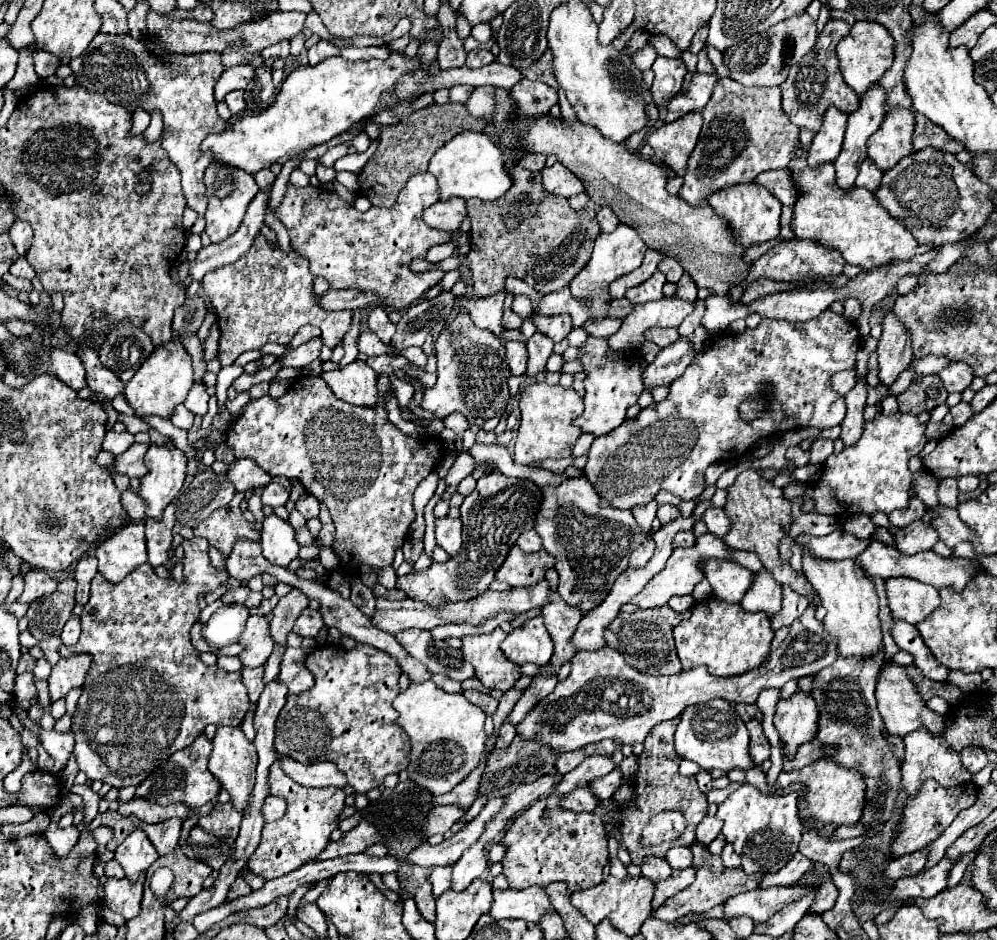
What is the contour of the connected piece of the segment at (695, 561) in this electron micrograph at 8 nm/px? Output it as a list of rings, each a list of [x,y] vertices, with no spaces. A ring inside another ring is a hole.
[[[711,533],[699,537],[693,547],[675,549],[673,555],[669,557],[665,569],[661,569],[661,571],[643,587],[643,591],[637,593],[637,595],[631,599],[631,603],[637,605],[639,609],[653,609],[653,607],[663,607],[673,595],[691,595],[693,587],[703,579],[703,571],[699,569],[699,563],[701,563],[703,559],[711,559],[711,557],[731,559],[731,555],[727,553],[727,545],[725,545],[719,537],[715,537],[715,535],[711,535]]]

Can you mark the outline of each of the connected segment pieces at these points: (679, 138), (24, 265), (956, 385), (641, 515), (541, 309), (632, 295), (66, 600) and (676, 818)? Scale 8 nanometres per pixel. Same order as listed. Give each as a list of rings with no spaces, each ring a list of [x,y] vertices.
[[[687,113],[687,117],[681,117],[679,121],[665,123],[657,131],[653,131],[647,137],[647,143],[655,151],[655,157],[671,167],[679,177],[687,171],[689,155],[695,149],[695,143],[701,133],[701,113]]]
[[[20,257],[14,262],[12,265],[12,273],[17,277],[26,277],[29,280],[36,276],[33,268],[25,260],[25,257]]]
[[[955,361],[955,365],[949,365],[947,369],[943,369],[943,373],[939,373],[939,377],[943,379],[945,389],[949,393],[963,393],[973,381],[973,371],[963,361],[961,363]]]
[[[651,501],[647,507],[637,507],[633,513],[635,513],[635,519],[637,519],[639,527],[645,533],[649,533],[651,531],[651,523],[653,523],[655,513],[657,513],[657,501]]]
[[[567,287],[555,293],[543,295],[537,307],[533,309],[533,315],[561,315],[561,313],[567,313],[573,317],[573,327],[583,327],[587,321],[587,309],[583,309],[583,305],[579,305],[579,301],[571,297],[571,291]]]
[[[657,271],[655,275],[651,275],[645,283],[629,289],[625,293],[625,297],[631,301],[631,303],[647,303],[647,301],[655,301],[655,299],[661,299],[663,297],[663,285],[665,285],[665,277],[661,271]]]
[[[75,579],[59,581],[55,593],[33,601],[27,611],[29,631],[37,641],[61,635],[75,607]]]
[[[663,811],[651,817],[641,833],[641,845],[657,845],[660,842],[677,839],[683,833],[685,818],[679,811]]]

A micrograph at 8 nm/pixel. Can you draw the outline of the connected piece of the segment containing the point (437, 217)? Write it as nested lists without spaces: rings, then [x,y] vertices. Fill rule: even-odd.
[[[447,199],[437,201],[431,207],[423,211],[423,221],[439,231],[457,231],[461,227],[461,221],[465,219],[467,209],[463,199]]]

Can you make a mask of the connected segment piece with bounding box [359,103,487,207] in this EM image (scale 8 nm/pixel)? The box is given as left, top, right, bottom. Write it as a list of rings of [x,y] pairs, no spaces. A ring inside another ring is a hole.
[[[433,103],[427,105],[425,109],[411,113],[395,127],[381,127],[381,141],[377,151],[359,171],[359,195],[367,197],[371,205],[391,207],[403,185],[409,181],[409,177],[427,171],[431,157],[435,155],[437,149],[445,145],[445,141],[455,137],[455,133],[463,133],[463,131],[483,133],[485,127],[487,121],[471,117],[465,105],[461,103],[445,103],[445,105]]]

